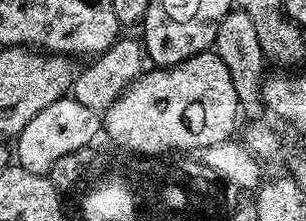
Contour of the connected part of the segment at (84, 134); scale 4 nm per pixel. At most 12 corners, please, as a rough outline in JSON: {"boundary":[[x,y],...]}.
{"boundary":[[71,95],[48,103],[16,135],[16,161],[49,174],[93,146],[100,113]]}

